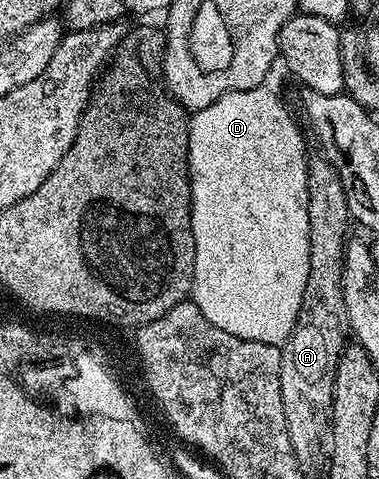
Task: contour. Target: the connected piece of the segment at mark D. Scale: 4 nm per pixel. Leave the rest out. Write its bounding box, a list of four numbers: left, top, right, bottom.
[188,86,310,345]

